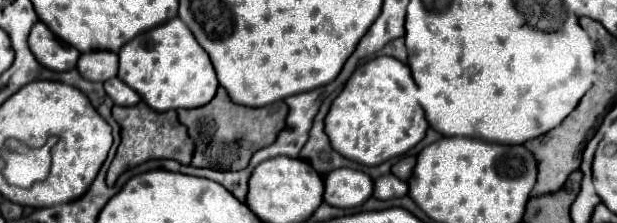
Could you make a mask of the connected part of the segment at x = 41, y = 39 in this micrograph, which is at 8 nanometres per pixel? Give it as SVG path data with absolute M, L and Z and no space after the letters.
M38 21L32 27L28 45L30 45L34 57L52 71L70 71L72 67L76 67L78 57L80 57L78 49L58 41L56 35L42 21Z

